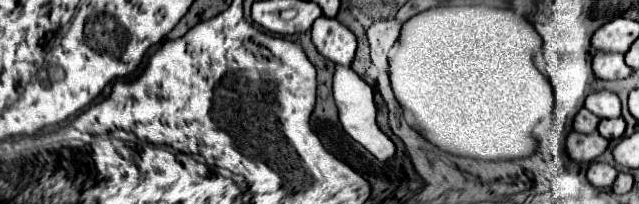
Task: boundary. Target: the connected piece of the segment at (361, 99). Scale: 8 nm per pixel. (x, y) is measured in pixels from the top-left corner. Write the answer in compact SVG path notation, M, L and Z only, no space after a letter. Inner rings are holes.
M337 64L335 76L333 76L333 98L335 98L335 104L339 108L339 120L345 128L345 132L353 140L357 140L363 148L367 148L377 160L389 160L395 154L395 144L377 126L377 120L375 120L377 108L375 108L375 102L373 102L371 86L367 82L363 82L349 66Z

